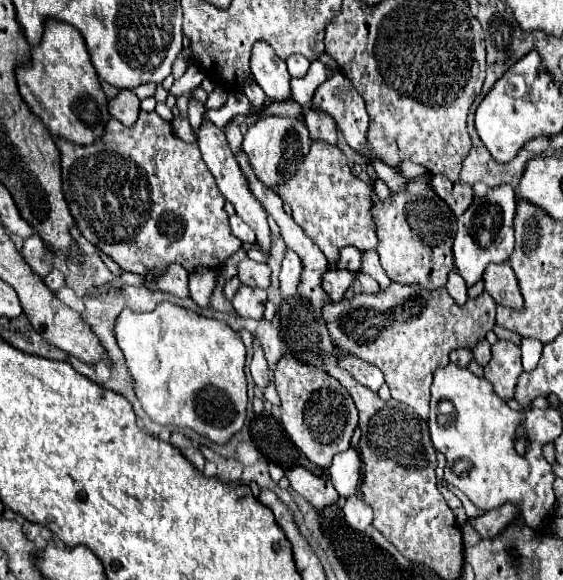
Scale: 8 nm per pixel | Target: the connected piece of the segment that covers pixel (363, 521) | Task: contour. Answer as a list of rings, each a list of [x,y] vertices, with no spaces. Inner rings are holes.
[[[350,496],[350,498],[346,500],[342,512],[344,512],[346,522],[348,522],[352,528],[360,530],[360,532],[364,532],[364,530],[370,526],[370,522],[372,522],[372,508],[370,508],[370,506],[364,502],[364,498],[360,498],[360,496]]]

